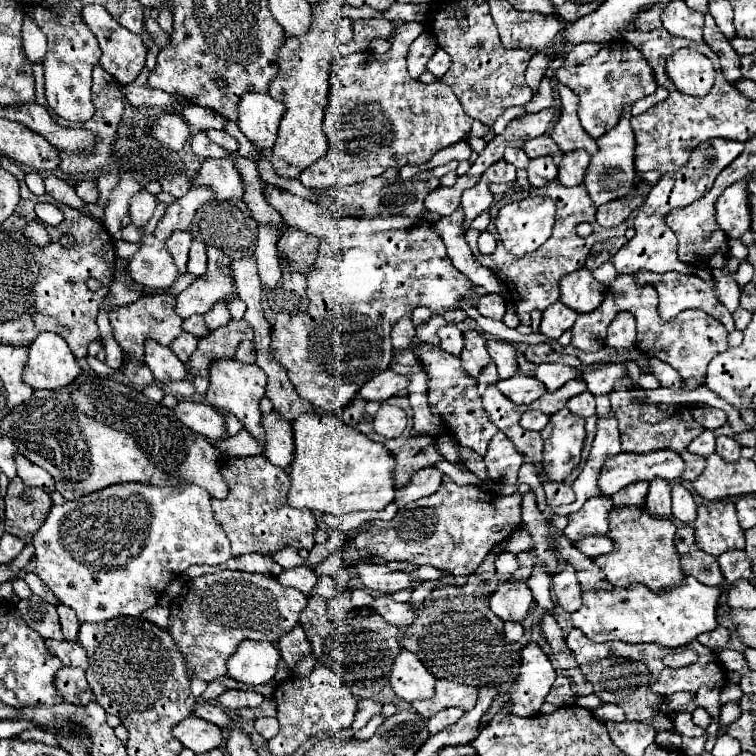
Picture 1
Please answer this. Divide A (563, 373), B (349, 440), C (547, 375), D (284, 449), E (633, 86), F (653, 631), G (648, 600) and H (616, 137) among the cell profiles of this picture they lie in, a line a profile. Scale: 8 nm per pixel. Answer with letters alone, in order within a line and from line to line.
A C
B
D
E
F G
H

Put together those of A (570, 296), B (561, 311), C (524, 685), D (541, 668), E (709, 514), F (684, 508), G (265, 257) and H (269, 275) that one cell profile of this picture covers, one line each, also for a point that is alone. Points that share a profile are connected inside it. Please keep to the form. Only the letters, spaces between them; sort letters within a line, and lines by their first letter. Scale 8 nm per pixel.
A
B
C D
E
F
G H

